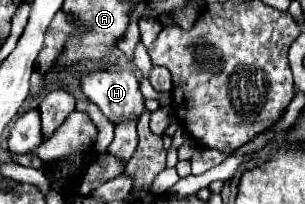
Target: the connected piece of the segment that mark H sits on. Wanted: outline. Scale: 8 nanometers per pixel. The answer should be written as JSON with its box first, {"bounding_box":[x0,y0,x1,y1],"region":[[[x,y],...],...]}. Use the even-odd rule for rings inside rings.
{"bounding_box":[79,72,146,124],"region":[[[93,72],[81,76],[79,84],[83,94],[97,104],[113,124],[121,122],[123,118],[135,118],[146,110],[143,94],[139,92],[139,82],[133,72]]]}

